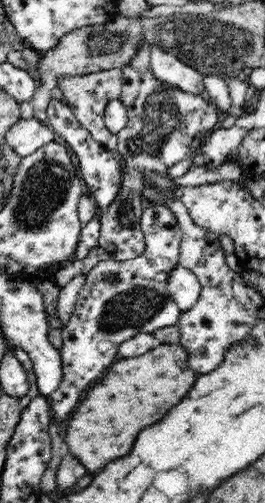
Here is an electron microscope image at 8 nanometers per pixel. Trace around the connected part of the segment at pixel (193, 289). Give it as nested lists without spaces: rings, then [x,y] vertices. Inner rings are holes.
[[[179,264],[168,274],[169,295],[182,313],[194,307],[199,300],[201,287],[198,277]]]

